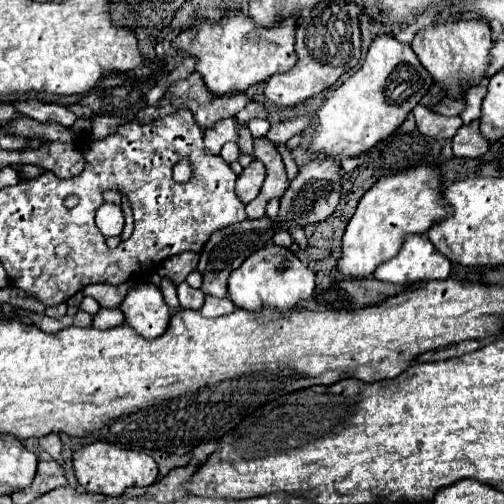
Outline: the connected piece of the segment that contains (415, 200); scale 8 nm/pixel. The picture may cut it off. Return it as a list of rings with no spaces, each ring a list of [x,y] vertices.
[[[418,165],[392,177],[382,177],[360,199],[354,217],[350,219],[342,237],[342,257],[338,271],[348,277],[370,277],[376,267],[392,259],[404,245],[408,235],[426,233],[436,221],[448,216],[448,207],[442,201],[442,175],[440,167]]]

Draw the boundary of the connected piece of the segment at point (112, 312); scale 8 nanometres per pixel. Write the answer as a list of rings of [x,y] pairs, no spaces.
[[[100,309],[94,315],[94,327],[96,329],[112,329],[124,323],[124,313],[120,309]]]

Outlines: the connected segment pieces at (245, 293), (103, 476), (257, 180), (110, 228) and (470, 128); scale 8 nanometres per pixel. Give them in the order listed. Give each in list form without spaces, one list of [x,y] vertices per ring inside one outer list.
[[[270,245],[252,257],[248,257],[228,279],[228,295],[238,309],[260,313],[262,309],[276,309],[280,315],[288,315],[298,307],[302,299],[312,299],[316,287],[316,275],[310,271],[290,249]]]
[[[96,441],[92,445],[86,445],[74,453],[74,473],[78,483],[92,493],[104,493],[110,497],[120,497],[128,487],[148,487],[156,481],[158,477],[158,467],[156,461],[140,451],[130,451],[122,449],[110,443]]]
[[[252,161],[240,175],[236,183],[236,195],[242,199],[242,203],[250,203],[258,197],[260,187],[264,183],[264,165],[260,161]]]
[[[102,203],[102,207],[96,211],[96,227],[104,237],[120,235],[124,227],[122,207],[114,203]]]
[[[472,121],[470,125],[462,125],[458,133],[452,139],[452,151],[454,157],[466,157],[466,159],[478,159],[488,151],[488,141],[482,139],[478,121]]]

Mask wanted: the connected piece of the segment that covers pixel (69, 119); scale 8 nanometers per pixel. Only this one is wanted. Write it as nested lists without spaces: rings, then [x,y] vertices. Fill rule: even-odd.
[[[18,101],[14,103],[18,111],[22,111],[24,115],[42,121],[42,123],[58,123],[64,127],[72,127],[76,121],[76,115],[60,105],[46,105],[40,101]]]

